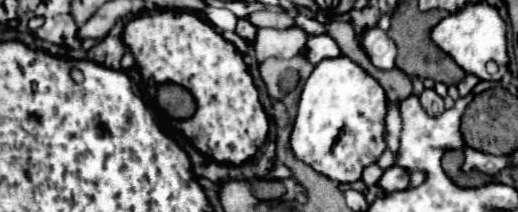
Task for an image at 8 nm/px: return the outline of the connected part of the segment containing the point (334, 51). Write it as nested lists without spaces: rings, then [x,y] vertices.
[[[322,33],[322,35],[312,35],[310,37],[310,41],[306,43],[304,53],[306,53],[306,57],[312,65],[318,65],[322,59],[338,57],[342,51],[340,51],[338,43],[328,33]]]

